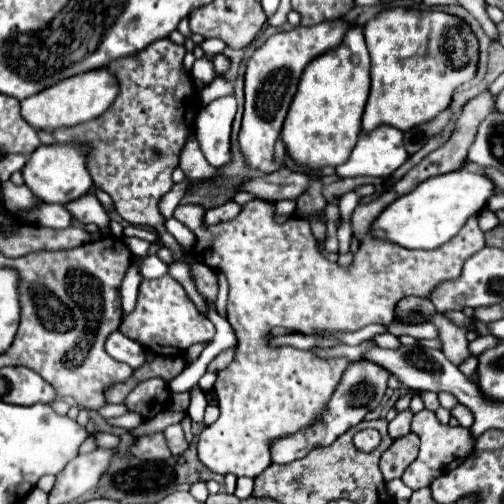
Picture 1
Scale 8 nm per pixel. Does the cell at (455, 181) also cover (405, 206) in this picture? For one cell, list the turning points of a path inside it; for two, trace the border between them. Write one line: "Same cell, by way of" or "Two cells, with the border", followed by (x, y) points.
Same cell, by way of (404, 205)

